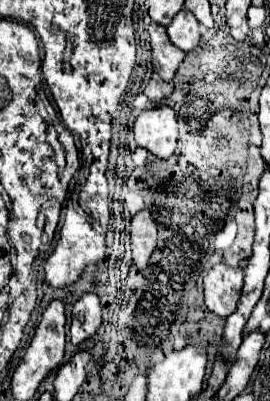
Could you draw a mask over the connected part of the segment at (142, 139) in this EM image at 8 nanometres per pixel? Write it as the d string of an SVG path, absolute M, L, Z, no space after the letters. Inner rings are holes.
M157 106L137 116L133 124L135 140L141 148L159 158L169 158L177 146L177 120L169 106Z

